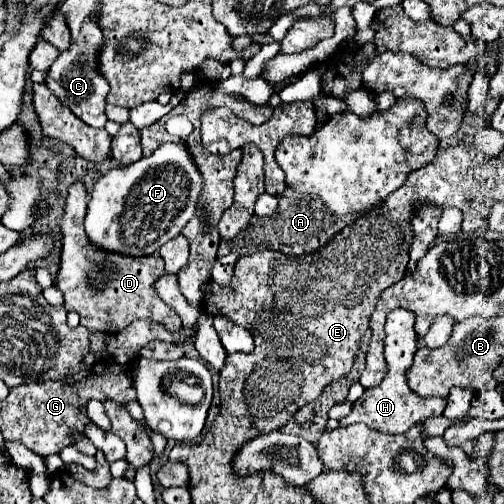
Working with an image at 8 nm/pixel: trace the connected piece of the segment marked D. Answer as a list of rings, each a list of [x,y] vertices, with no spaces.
[[[74,182],[70,186],[70,194],[66,200],[66,210],[62,218],[62,262],[56,278],[56,288],[64,294],[66,310],[76,310],[80,314],[80,324],[88,330],[100,332],[122,332],[130,322],[140,318],[150,318],[170,332],[178,332],[182,322],[176,312],[166,306],[154,290],[156,278],[160,278],[164,270],[164,260],[158,254],[148,258],[130,258],[120,254],[110,254],[96,250],[90,246],[84,232],[84,216],[86,216],[88,194],[82,182]]]

